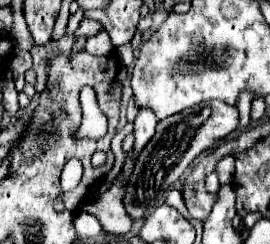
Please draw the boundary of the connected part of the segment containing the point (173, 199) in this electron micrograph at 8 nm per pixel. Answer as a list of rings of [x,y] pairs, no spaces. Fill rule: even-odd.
[[[172,190],[172,192],[168,192],[168,196],[166,196],[166,200],[164,200],[168,206],[172,206],[172,208],[176,208],[184,218],[188,218],[186,214],[188,214],[188,210],[184,208],[184,202],[182,202],[182,198],[180,198],[180,190]]]

